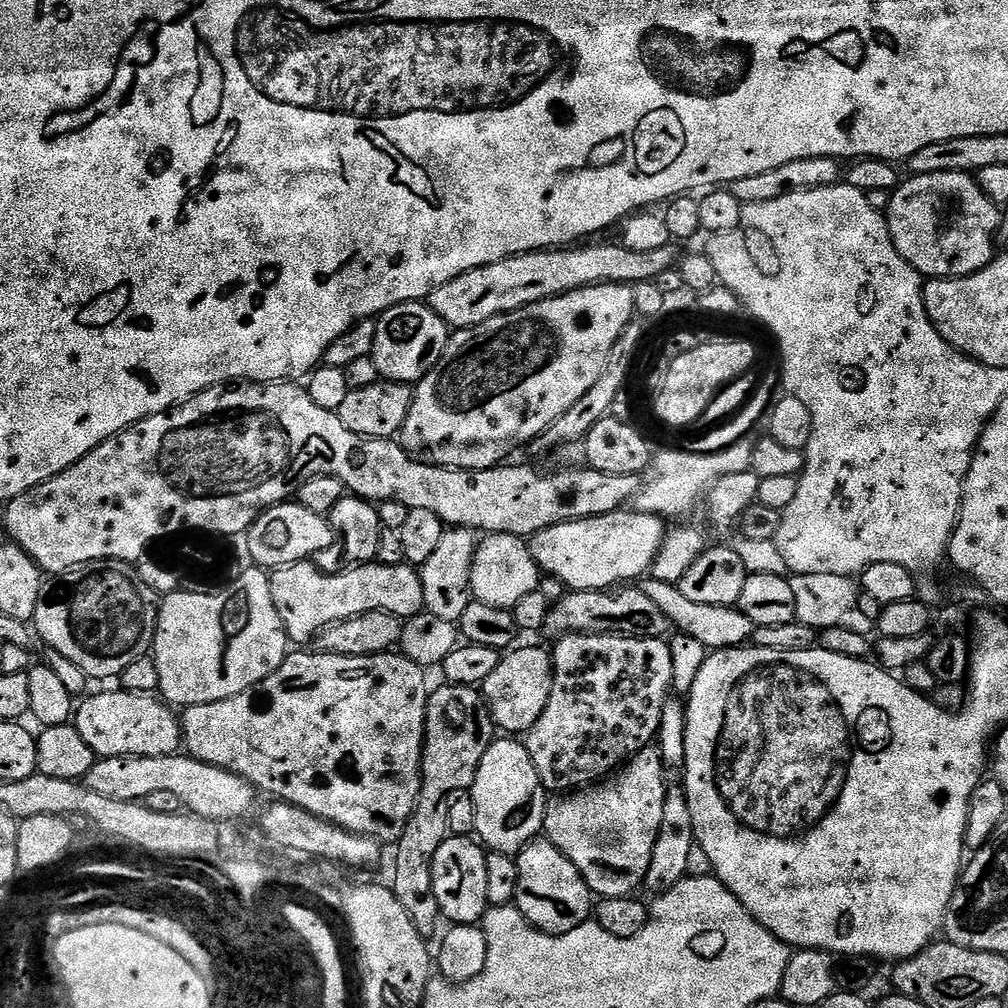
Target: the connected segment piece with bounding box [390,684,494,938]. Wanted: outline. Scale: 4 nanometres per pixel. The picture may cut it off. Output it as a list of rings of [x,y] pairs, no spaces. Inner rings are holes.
[[[448,684],[431,693],[428,698],[428,713],[424,723],[424,754],[420,758],[420,797],[416,799],[416,809],[405,824],[400,839],[395,841],[396,865],[392,868],[392,893],[402,902],[406,914],[414,922],[421,936],[431,937],[432,927],[441,919],[438,898],[432,893],[432,863],[434,854],[438,854],[438,846],[448,839],[448,819],[450,818],[450,802],[457,796],[471,789],[474,778],[478,774],[478,766],[482,762],[482,754],[486,754],[488,745],[494,739],[494,721],[488,710],[488,701],[476,688],[463,688],[457,684]]]

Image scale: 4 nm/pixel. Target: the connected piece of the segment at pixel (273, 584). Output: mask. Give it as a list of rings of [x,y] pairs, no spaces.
[[[305,562],[302,564],[291,564],[285,568],[277,568],[271,573],[270,576],[270,594],[274,598],[274,606],[278,606],[278,614],[282,618],[284,623],[284,629],[288,635],[289,641],[296,646],[304,646],[308,639],[315,637],[317,633],[328,627],[330,624],[337,624],[343,620],[348,620],[351,616],[361,616],[367,612],[389,612],[392,616],[398,616],[401,618],[407,618],[410,616],[421,615],[425,611],[424,595],[422,594],[422,582],[420,581],[420,573],[415,567],[409,566],[407,563],[395,564],[394,566],[386,566],[385,564],[371,563],[361,564],[359,566],[349,567],[347,570],[341,570],[339,572],[333,572],[331,574],[327,572],[321,572],[316,567],[315,563]]]

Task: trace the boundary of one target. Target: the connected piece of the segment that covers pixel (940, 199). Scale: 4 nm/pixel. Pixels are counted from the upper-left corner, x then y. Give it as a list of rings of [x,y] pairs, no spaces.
[[[939,172],[938,174],[909,175],[892,193],[886,213],[890,238],[902,258],[924,278],[951,278],[969,276],[982,270],[994,258],[992,243],[1000,228],[1001,209],[982,190],[979,179],[966,172]]]

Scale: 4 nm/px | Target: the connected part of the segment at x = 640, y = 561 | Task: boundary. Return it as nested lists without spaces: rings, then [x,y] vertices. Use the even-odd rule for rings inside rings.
[[[635,510],[562,522],[531,537],[532,557],[541,573],[560,580],[565,589],[573,592],[612,590],[651,573],[652,563],[664,544],[664,524],[661,517]]]

